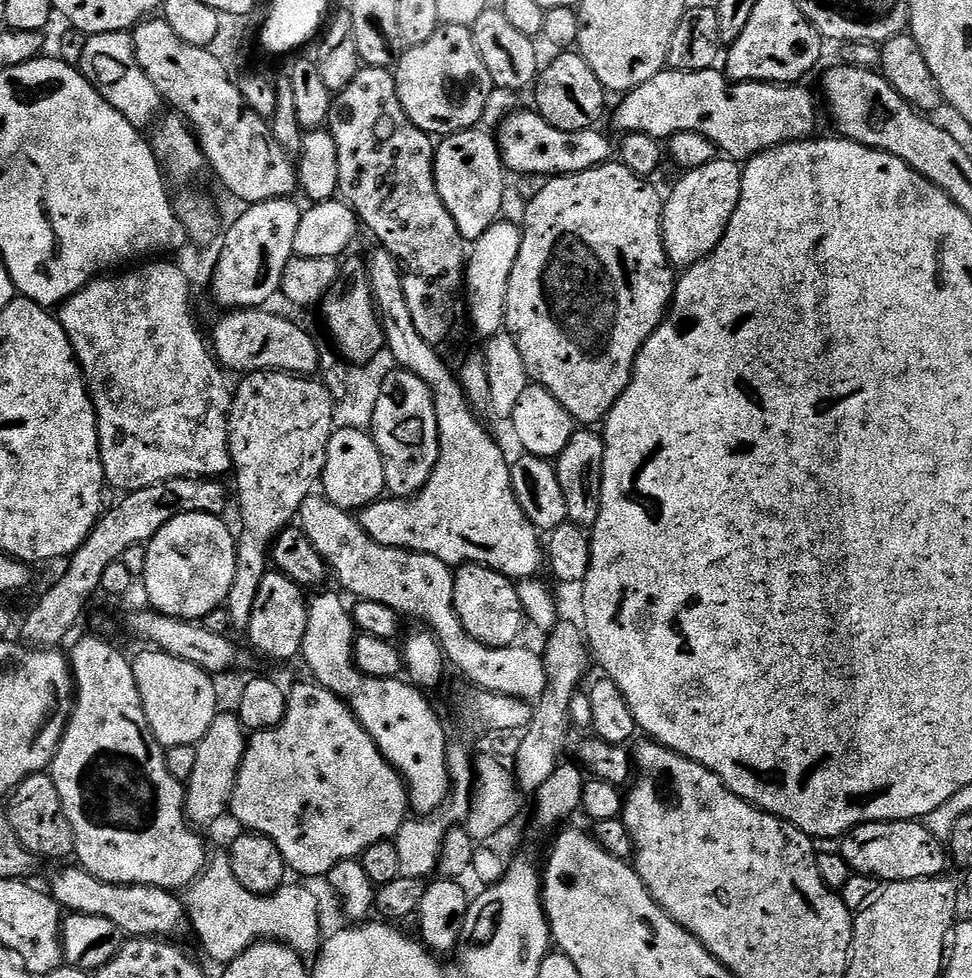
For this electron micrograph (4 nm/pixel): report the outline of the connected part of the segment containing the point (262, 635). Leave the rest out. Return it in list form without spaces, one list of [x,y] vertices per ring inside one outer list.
[[[269,570],[262,578],[262,586],[258,586],[258,598],[254,598],[254,614],[250,614],[250,626],[246,633],[246,639],[262,655],[272,660],[292,660],[301,655],[309,602],[304,592],[301,585],[275,570]]]

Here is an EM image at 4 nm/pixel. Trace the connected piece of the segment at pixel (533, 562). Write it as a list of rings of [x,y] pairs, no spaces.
[[[379,246],[373,247],[373,252],[366,256],[366,267],[368,269],[368,281],[372,287],[372,300],[376,304],[376,310],[380,314],[380,324],[384,327],[384,343],[386,345],[387,355],[392,355],[396,359],[395,367],[405,372],[413,372],[418,378],[422,378],[422,382],[426,382],[428,389],[432,391],[432,401],[434,402],[434,414],[438,422],[438,438],[440,439],[440,453],[438,454],[438,462],[434,466],[434,470],[430,474],[430,478],[426,482],[426,486],[422,486],[422,490],[416,493],[415,496],[407,498],[381,498],[375,504],[368,504],[362,509],[359,509],[358,519],[360,525],[364,528],[364,532],[370,538],[374,538],[374,542],[378,542],[387,548],[406,548],[409,552],[425,552],[434,558],[438,558],[442,562],[446,562],[450,566],[459,566],[461,564],[482,564],[498,573],[502,573],[505,577],[511,580],[519,580],[524,578],[535,577],[543,567],[546,560],[546,552],[542,547],[541,533],[537,532],[536,528],[526,518],[526,514],[522,510],[522,506],[518,506],[518,498],[512,489],[512,469],[510,467],[509,457],[504,457],[504,452],[500,449],[500,444],[480,425],[480,420],[477,413],[474,411],[472,404],[466,398],[466,394],[462,390],[457,373],[448,369],[448,364],[439,356],[437,345],[426,342],[425,339],[418,334],[418,329],[414,326],[413,319],[410,318],[410,306],[406,306],[406,294],[402,290],[402,282],[404,277],[402,269],[396,259],[386,251],[385,248]]]

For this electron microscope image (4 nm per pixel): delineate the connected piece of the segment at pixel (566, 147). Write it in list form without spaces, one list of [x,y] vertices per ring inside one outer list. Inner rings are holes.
[[[517,110],[498,125],[494,132],[494,139],[500,148],[500,157],[504,159],[505,169],[509,173],[542,174],[551,178],[575,172],[585,172],[588,168],[597,168],[599,164],[609,163],[614,156],[614,144],[613,142],[611,144],[600,131],[599,127],[574,130],[573,132],[558,130],[554,126],[550,126],[550,122],[546,122],[546,118],[542,118],[540,113],[535,110],[529,110],[529,112]]]

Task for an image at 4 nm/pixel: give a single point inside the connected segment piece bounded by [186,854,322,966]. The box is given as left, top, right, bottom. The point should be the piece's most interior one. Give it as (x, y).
(227, 918)

